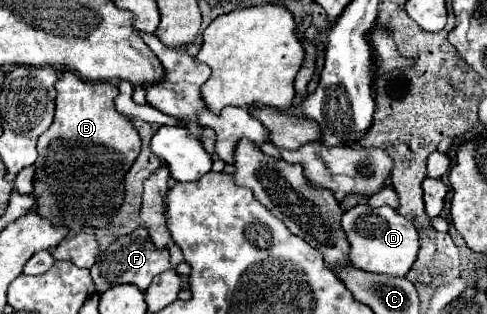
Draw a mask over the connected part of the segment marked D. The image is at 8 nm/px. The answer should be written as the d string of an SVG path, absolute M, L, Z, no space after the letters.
M368 204L354 206L344 212L342 228L348 234L350 260L356 268L390 276L406 276L408 270L412 268L420 248L420 236L416 228L410 224L410 220L406 220L394 208L390 206L372 208Z

